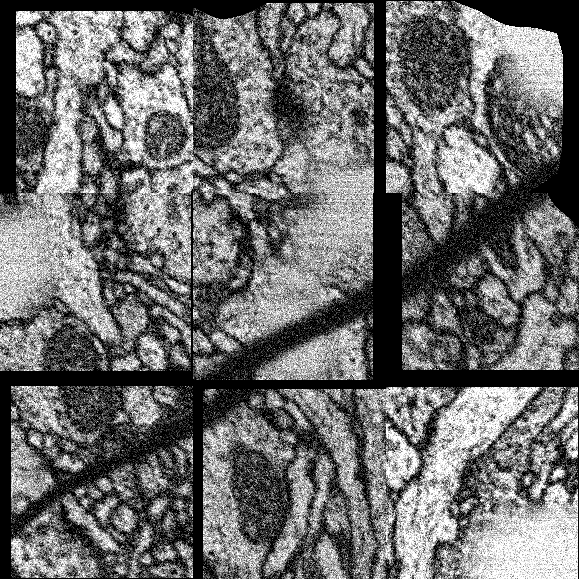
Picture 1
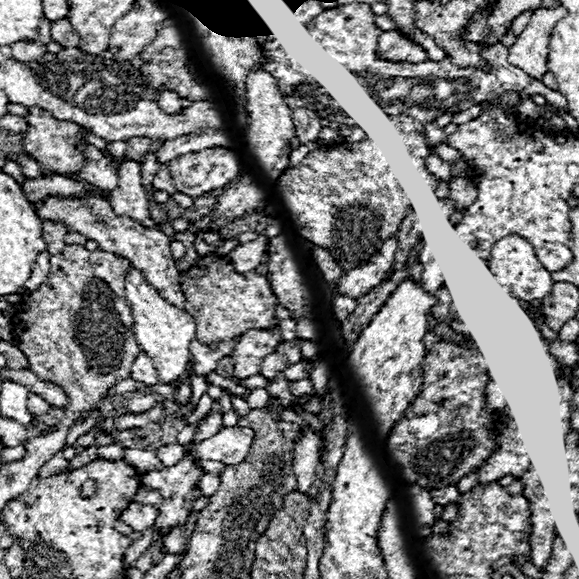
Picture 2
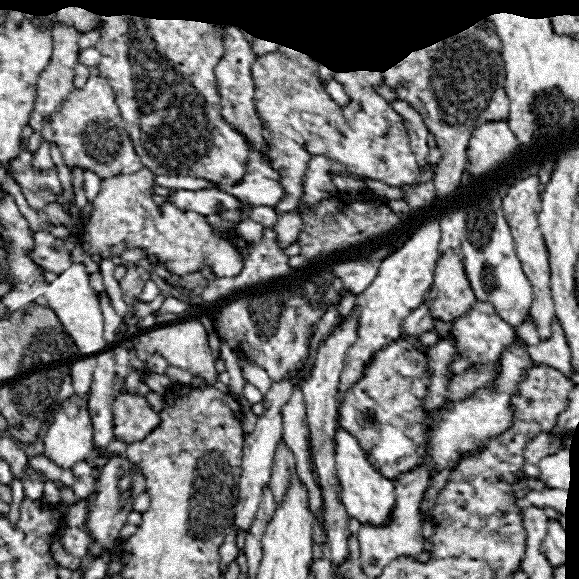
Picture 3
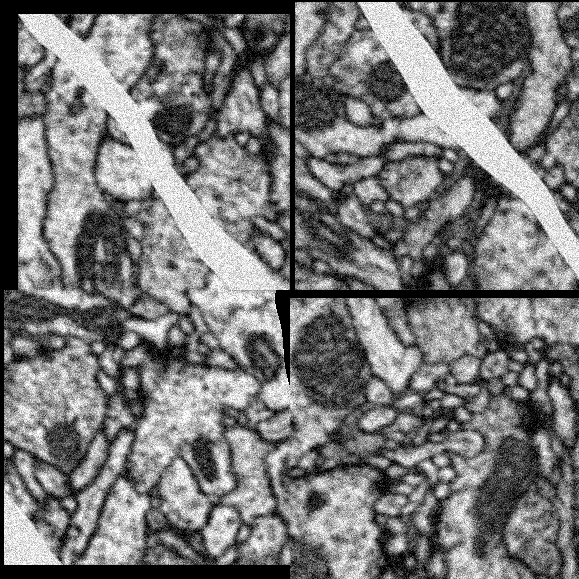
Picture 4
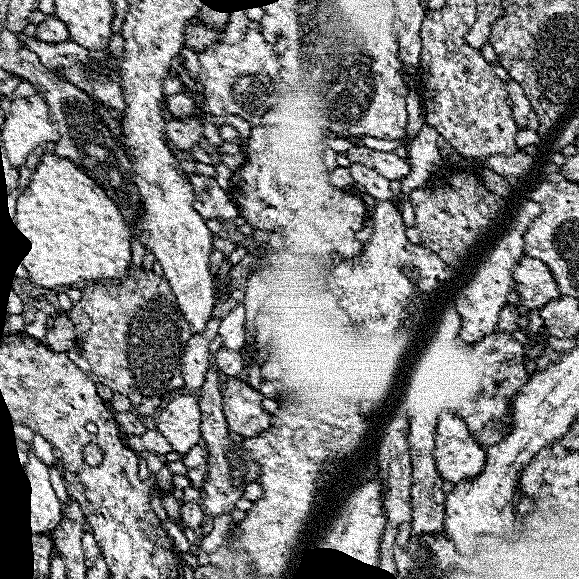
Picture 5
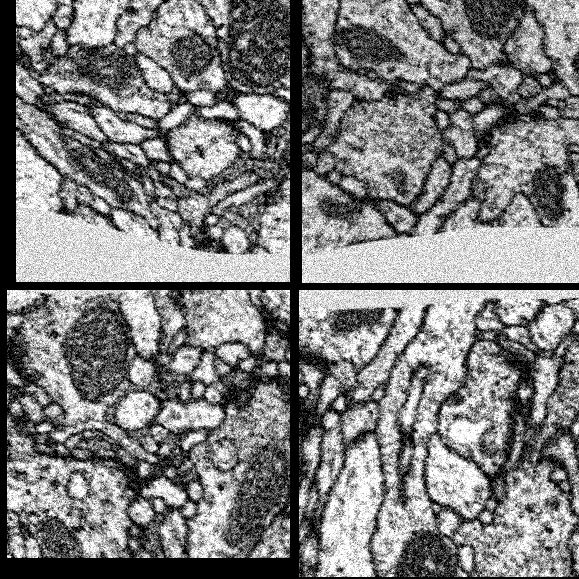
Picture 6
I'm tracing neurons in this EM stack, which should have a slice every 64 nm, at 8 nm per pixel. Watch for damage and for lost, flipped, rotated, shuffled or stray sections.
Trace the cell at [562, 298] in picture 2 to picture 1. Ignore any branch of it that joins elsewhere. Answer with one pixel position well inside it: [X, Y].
[496, 302]

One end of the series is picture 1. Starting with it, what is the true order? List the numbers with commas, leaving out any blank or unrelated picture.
1, 5, 3, 6, 4, 2

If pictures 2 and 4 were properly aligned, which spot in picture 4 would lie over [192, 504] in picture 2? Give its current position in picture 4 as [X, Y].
[439, 492]

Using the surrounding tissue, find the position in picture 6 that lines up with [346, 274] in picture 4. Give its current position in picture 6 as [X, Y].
[126, 215]

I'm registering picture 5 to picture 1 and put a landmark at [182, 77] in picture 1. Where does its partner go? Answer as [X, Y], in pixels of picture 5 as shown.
[268, 38]

